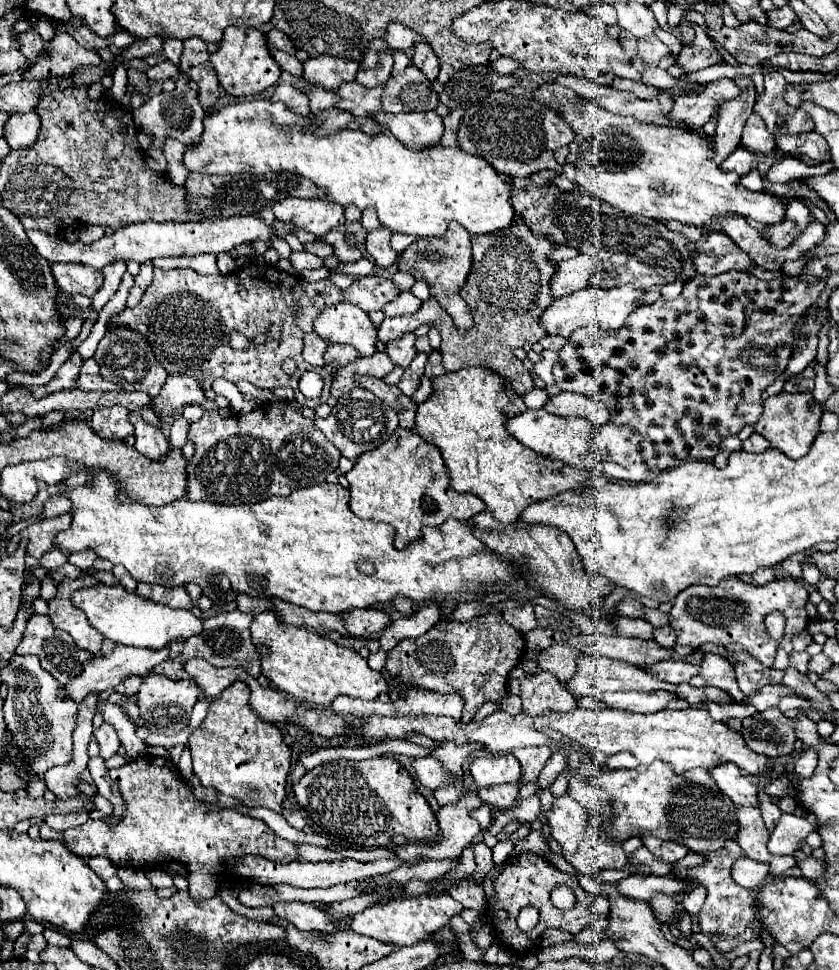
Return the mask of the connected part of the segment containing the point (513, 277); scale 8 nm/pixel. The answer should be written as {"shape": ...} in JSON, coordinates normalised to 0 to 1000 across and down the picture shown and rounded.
{"shape":[[[615,222],[615,230],[605,240],[579,240],[572,244],[560,244],[563,248],[563,277],[558,281],[558,290],[553,292],[548,304],[563,319],[565,335],[558,341],[544,339],[541,331],[524,319],[522,310],[513,306],[503,312],[501,321],[493,325],[460,327],[451,337],[451,352],[467,352],[467,347],[477,347],[482,341],[493,341],[503,333],[513,333],[524,341],[527,356],[527,376],[532,382],[546,382],[551,378],[572,376],[586,380],[608,393],[615,405],[627,407],[636,401],[636,393],[629,387],[622,372],[613,366],[613,360],[636,356],[646,347],[651,347],[648,337],[644,335],[644,327],[653,314],[658,314],[660,306],[656,300],[658,286],[663,284],[663,269],[658,267],[660,253],[651,244],[634,242],[627,234],[625,226]]]}

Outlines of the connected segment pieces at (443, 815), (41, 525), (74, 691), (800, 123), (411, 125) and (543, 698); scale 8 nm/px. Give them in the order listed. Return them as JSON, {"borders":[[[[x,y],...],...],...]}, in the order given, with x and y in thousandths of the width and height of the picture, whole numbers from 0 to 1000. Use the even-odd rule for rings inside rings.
{"borders":[[[[555,815],[553,820],[548,820],[548,824],[544,828],[534,828],[534,830],[524,832],[524,836],[522,836],[520,842],[522,842],[522,853],[524,853],[527,863],[520,869],[510,869],[510,871],[503,871],[503,873],[501,871],[484,871],[484,873],[474,871],[474,873],[467,873],[470,879],[477,886],[484,886],[484,888],[493,886],[496,881],[505,881],[510,886],[539,886],[539,884],[548,884],[548,879],[553,877],[553,873],[558,873],[567,865],[567,861],[572,859],[570,846],[560,840],[560,836],[570,834],[572,830],[574,830],[574,826],[572,826],[570,818],[567,815]],[[486,875],[491,875],[491,877],[486,877]]],[[[76,529],[72,533],[60,533],[60,535],[43,537],[43,539],[33,541],[29,547],[24,547],[19,554],[14,554],[10,558],[10,568],[19,566],[24,556],[33,556],[33,570],[38,574],[48,576],[55,568],[60,568],[64,564],[62,558],[67,556],[67,549],[81,545],[83,537],[86,537],[86,531],[83,529]]],[[[139,664],[138,669],[129,677],[114,677],[112,681],[100,686],[100,692],[95,698],[91,698],[86,704],[81,704],[76,710],[76,716],[86,719],[91,725],[95,725],[105,714],[122,714],[131,708],[138,708],[148,700],[162,696],[162,698],[174,698],[186,686],[191,686],[200,677],[200,667],[195,669],[167,669],[167,667],[150,666]]],[[[918,73],[911,77],[911,96],[901,98],[899,116],[903,116],[915,135],[923,139],[949,139],[958,135],[968,135],[970,127],[951,110],[944,110],[934,104],[932,96],[937,92],[937,81],[930,73]]],[[[453,114],[446,116],[443,121],[453,125],[460,133],[465,133],[465,137],[489,154],[513,154],[522,149],[529,135],[527,121],[520,119],[520,114],[477,116],[477,119],[462,119]]],[[[632,694],[620,700],[620,719],[629,737],[641,737],[653,731],[687,731],[687,721],[667,702],[663,702],[663,698],[658,698],[658,694]]]]}

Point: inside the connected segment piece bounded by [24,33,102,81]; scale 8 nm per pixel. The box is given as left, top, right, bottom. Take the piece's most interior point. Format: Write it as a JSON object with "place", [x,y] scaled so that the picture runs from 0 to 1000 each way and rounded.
{"place":[76,58]}

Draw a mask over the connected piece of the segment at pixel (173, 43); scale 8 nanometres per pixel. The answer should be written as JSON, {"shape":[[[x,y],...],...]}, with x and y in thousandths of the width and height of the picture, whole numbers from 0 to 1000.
{"shape":[[[193,38],[193,42],[195,42],[195,57],[200,59],[200,63],[212,67],[215,57],[217,57],[217,42],[207,38]]]}

